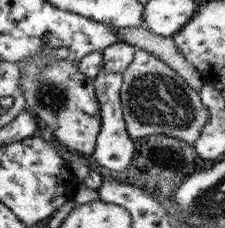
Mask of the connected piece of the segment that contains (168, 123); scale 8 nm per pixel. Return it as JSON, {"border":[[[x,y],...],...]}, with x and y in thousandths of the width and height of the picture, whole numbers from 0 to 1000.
{"border":[[[596,215],[591,263],[542,316],[529,417],[542,522],[582,614],[720,588],[853,636],[924,522],[920,478],[898,461],[880,408],[844,390],[733,268],[631,215]]]}

